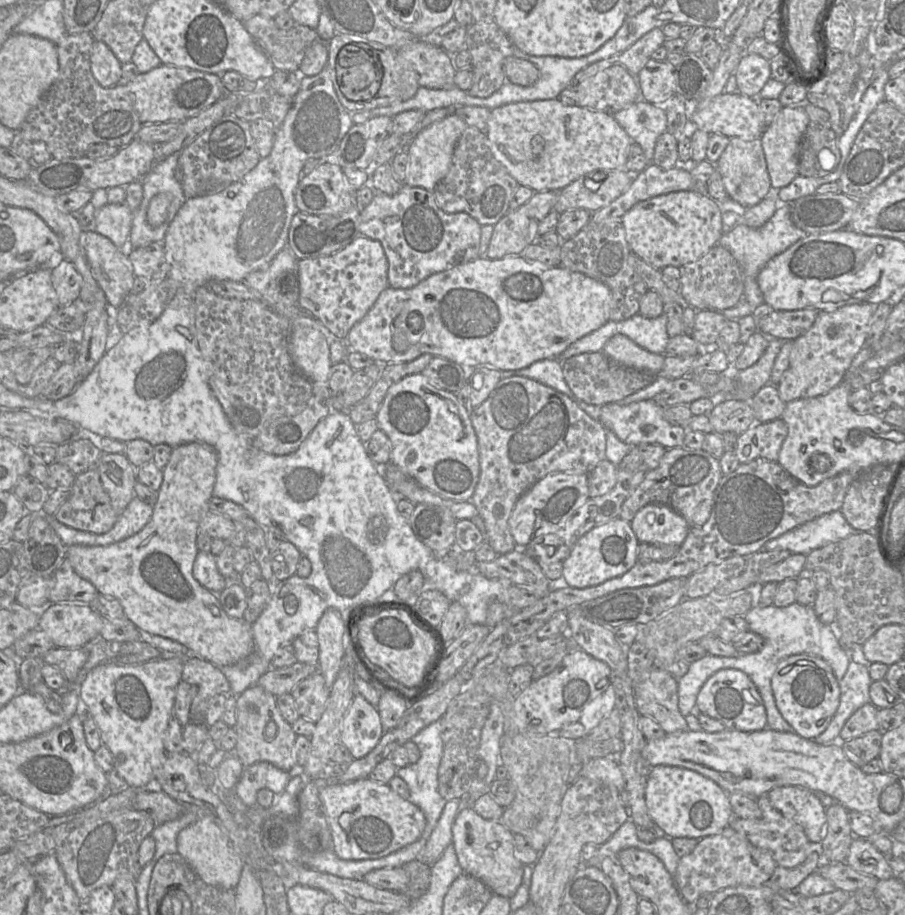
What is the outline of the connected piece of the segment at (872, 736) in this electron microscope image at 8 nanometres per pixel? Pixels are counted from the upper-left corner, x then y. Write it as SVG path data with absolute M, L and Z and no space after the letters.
M872 730L856 738L842 741L845 757L855 766L861 768L872 759L878 758L883 731Z

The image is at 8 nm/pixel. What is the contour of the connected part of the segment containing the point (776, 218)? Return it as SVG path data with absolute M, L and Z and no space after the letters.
M780 204L772 217L761 227L752 228L744 224L737 224L732 230L723 233L718 244L727 249L742 268L745 285L744 298L752 311L764 302L763 293L757 282L761 269L770 259L806 236L808 234L805 231L792 223L787 204Z

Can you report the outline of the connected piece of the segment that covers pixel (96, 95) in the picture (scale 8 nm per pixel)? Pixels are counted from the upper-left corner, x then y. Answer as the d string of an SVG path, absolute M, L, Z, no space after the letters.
M90 32L68 34L57 44L59 75L50 89L41 98L39 103L29 112L19 130L24 137L34 141L46 143L54 159L68 159L84 157L86 151L94 144L108 144L117 148L129 145L137 132L143 126L135 110L133 96L126 84L119 83L115 87L102 87L94 78L90 55L94 38Z

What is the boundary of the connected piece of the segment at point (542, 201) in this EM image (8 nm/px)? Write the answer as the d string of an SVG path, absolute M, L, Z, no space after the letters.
M557 191L538 192L524 205L509 211L494 225L487 257L520 256L528 245L537 241L539 223L553 210L557 199Z

